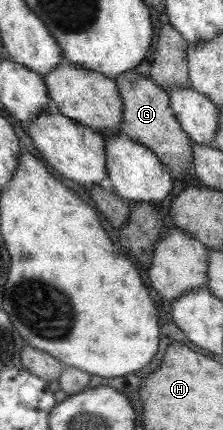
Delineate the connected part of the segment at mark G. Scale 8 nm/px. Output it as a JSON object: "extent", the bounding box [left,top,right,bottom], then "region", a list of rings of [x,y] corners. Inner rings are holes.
{"extent":[113,69,194,173],"region":[[[135,69],[123,73],[113,81],[118,87],[118,93],[121,95],[123,105],[121,134],[129,138],[130,141],[145,146],[146,150],[159,153],[159,157],[163,157],[163,165],[167,165],[171,171],[175,171],[175,173],[187,173],[191,169],[191,152],[192,157],[194,156],[192,143],[188,137],[189,135],[182,129],[174,115],[174,111],[170,105],[169,93],[163,90],[158,83],[150,81],[147,77],[143,77],[141,73],[137,73]]]}

